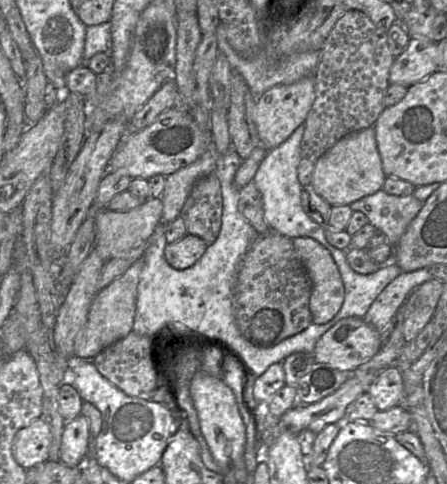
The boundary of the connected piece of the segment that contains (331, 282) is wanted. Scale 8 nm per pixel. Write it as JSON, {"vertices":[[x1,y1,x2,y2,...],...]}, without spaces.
{"vertices":[[308,237,292,239,293,246,311,279,310,311,312,322,328,323,340,311,345,289,331,253,319,242]]}

